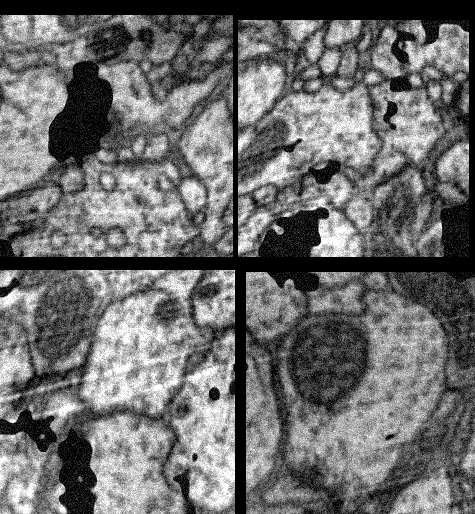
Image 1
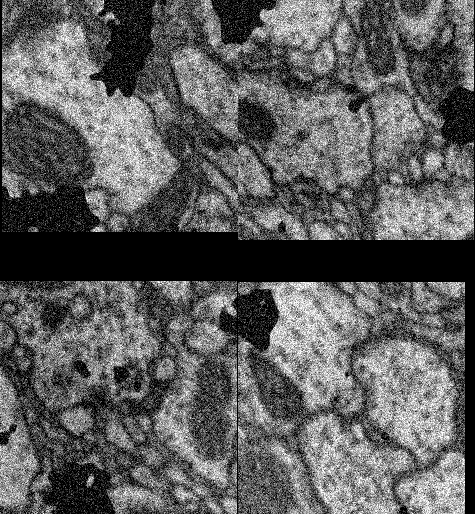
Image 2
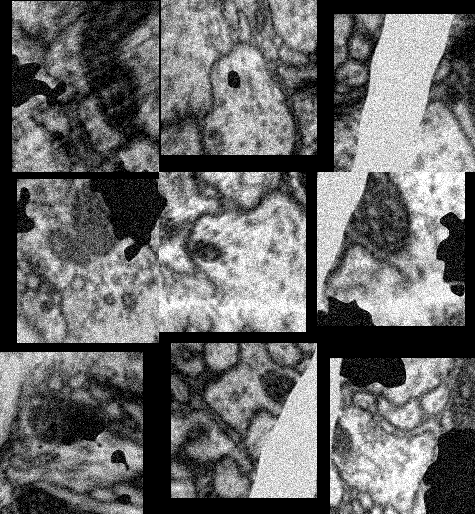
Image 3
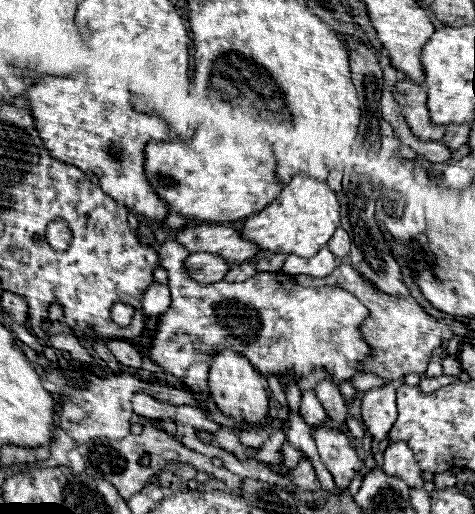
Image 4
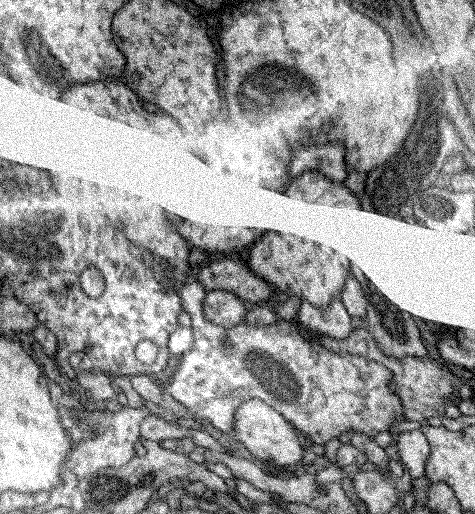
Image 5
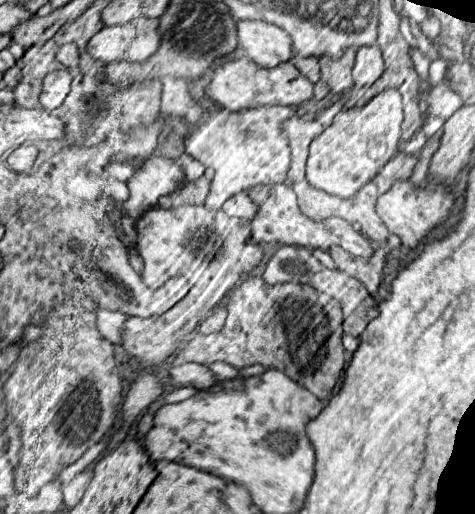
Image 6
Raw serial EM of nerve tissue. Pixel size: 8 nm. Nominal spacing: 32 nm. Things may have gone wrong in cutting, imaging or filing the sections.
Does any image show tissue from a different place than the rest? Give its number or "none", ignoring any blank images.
6

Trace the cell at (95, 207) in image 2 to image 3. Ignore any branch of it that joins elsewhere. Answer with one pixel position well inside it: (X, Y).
(357, 268)

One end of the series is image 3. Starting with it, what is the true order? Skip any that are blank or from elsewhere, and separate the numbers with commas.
3, 1, 4, 5, 2

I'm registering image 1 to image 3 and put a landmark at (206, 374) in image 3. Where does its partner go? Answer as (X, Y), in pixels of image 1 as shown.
(180, 170)

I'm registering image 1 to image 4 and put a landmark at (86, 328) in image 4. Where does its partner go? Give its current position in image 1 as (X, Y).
(130, 167)

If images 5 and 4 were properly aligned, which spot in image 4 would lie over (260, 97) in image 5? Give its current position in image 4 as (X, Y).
(228, 88)

